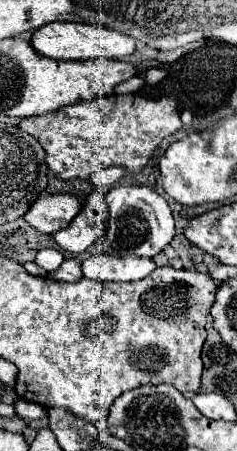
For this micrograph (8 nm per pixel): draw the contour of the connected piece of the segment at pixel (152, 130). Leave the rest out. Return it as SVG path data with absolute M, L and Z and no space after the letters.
M140 95L96 97L86 103L64 107L56 113L28 117L20 121L20 129L30 133L46 149L48 167L64 181L90 177L110 165L122 165L130 173L138 173L150 159L152 151L170 135L182 129L176 99L144 99Z

